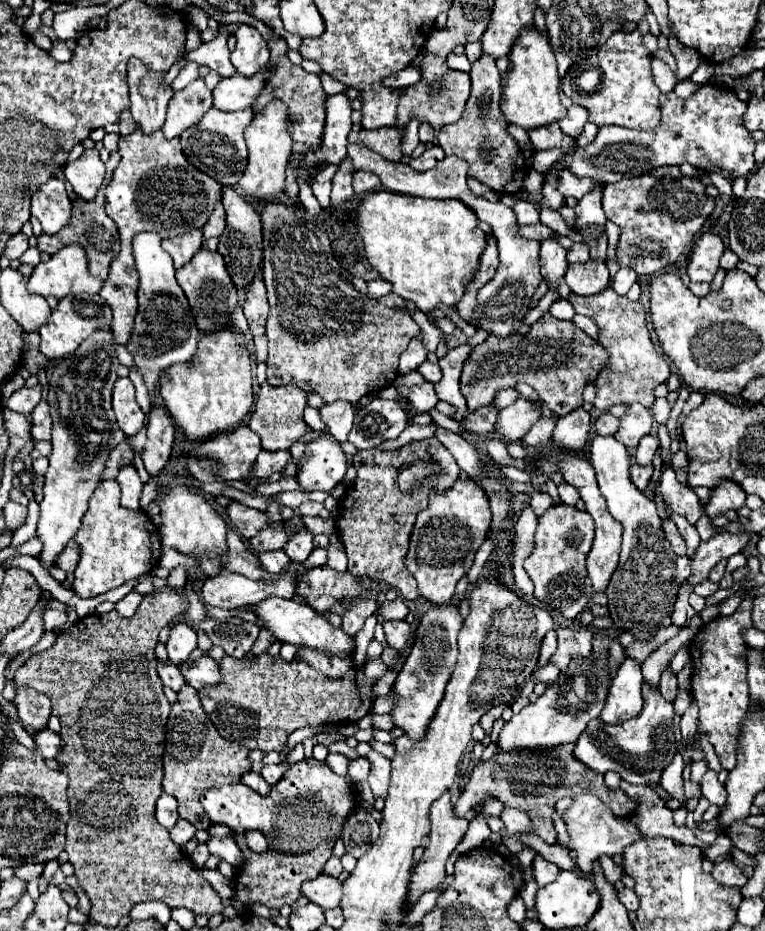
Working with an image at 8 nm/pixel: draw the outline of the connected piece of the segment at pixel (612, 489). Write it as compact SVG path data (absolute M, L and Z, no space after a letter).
M595 435L589 443L589 453L589 461L597 473L599 491L607 499L609 513L625 529L621 561L605 591L609 597L609 615L617 627L629 631L639 641L647 641L657 629L671 625L671 613L679 585L691 573L689 559L677 557L671 551L671 543L667 543L663 535L655 503L631 483L629 449L615 437Z

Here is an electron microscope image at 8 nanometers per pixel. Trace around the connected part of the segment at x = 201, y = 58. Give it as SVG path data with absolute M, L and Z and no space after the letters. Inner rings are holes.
M219 25L217 37L209 43L199 45L197 49L187 53L187 61L195 61L197 65L205 65L209 69L215 69L223 77L231 77L235 73L233 63L229 61L229 49L227 49L227 39L231 31L225 29L225 25Z

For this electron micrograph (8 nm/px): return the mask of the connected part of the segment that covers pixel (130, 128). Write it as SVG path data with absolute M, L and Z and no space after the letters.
M127 109L127 111L123 111L121 115L119 115L119 129L121 129L121 135L127 135L127 133L133 133L135 131L135 121L133 121L133 117L131 117L131 111Z

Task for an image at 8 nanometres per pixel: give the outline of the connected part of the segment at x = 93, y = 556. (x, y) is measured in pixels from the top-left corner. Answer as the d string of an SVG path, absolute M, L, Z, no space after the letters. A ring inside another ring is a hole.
M101 481L89 499L89 509L83 523L73 537L79 545L79 563L73 571L73 591L83 597L97 597L129 579L149 573L161 553L159 531L143 511L127 511L119 505L119 485L115 481Z

